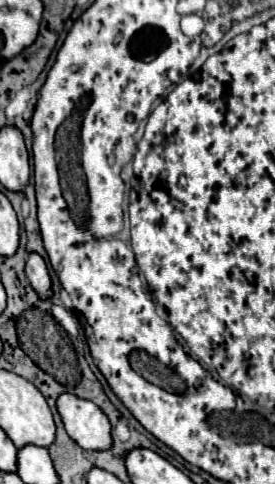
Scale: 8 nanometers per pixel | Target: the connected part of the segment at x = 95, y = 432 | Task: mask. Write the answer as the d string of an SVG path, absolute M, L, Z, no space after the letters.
M61 393L61 397L57 397L57 411L69 437L83 449L93 451L111 447L111 423L93 401L73 393Z

